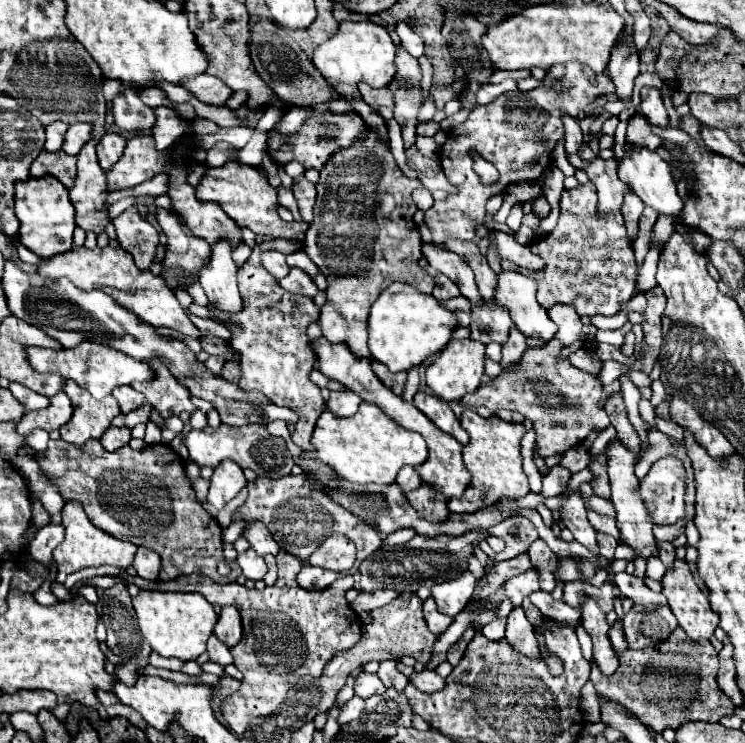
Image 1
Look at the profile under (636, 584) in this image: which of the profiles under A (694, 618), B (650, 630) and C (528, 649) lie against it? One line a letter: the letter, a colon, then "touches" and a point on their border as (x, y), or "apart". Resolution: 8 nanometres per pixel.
A: touches (665, 597)
B: touches (650, 603)
C: apart

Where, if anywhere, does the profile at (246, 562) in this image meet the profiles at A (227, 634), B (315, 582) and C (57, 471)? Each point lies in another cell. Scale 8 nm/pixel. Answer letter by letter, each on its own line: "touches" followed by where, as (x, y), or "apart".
A: apart
B: apart
C: touches (238, 566)

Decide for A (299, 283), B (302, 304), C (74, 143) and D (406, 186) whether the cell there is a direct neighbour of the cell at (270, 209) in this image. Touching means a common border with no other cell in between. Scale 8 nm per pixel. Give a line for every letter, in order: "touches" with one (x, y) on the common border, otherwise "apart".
A: apart
B: touches (287, 239)
C: apart
D: touches (305, 233)

